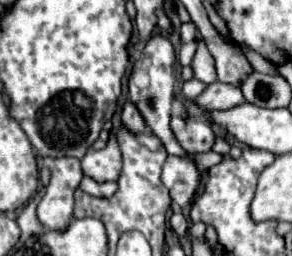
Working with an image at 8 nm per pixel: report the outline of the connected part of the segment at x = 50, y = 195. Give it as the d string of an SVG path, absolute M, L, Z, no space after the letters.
M59 158L51 168L51 182L37 206L39 222L63 232L73 220L73 192L83 178L83 170L77 158Z

